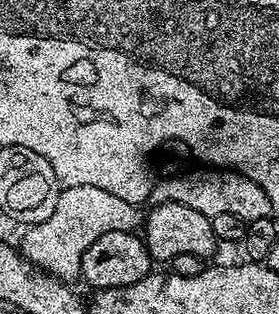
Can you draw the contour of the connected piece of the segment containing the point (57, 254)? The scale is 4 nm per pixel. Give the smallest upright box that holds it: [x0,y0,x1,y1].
[22,185,132,281]

